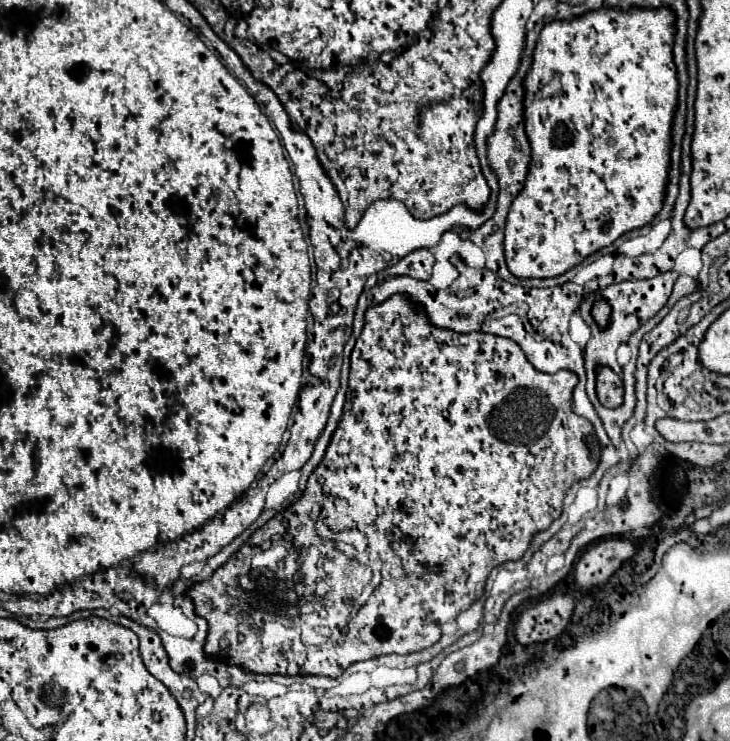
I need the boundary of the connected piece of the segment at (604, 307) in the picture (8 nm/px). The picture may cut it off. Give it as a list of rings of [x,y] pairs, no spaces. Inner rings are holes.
[[[603,298],[595,300],[593,308],[591,308],[591,316],[593,316],[593,320],[597,322],[599,328],[607,328],[609,320],[611,320],[611,308],[609,308],[607,300],[603,300]]]

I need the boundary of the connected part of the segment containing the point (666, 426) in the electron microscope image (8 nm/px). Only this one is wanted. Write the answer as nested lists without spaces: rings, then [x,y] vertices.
[[[661,418],[655,422],[655,428],[669,442],[689,442],[691,440],[691,430],[689,426],[683,426],[681,420]]]

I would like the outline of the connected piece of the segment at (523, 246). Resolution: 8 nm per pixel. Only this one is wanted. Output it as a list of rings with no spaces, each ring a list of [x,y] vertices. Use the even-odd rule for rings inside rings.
[[[633,6],[629,10],[599,8],[599,10],[591,10],[573,20],[551,20],[549,24],[543,26],[535,54],[533,54],[531,70],[523,81],[525,126],[527,126],[529,142],[531,142],[531,166],[529,166],[529,174],[527,174],[523,190],[511,204],[511,210],[507,216],[507,226],[505,226],[505,262],[513,276],[517,276],[517,278],[555,278],[559,274],[565,274],[573,266],[579,266],[587,256],[613,244],[621,234],[625,234],[629,230],[637,230],[637,228],[653,222],[653,218],[661,212],[667,184],[669,184],[669,166],[671,166],[671,148],[673,148],[671,124],[673,124],[673,116],[677,110],[677,90],[679,90],[677,68],[673,64],[673,40],[675,40],[675,32],[677,32],[675,20],[677,20],[675,12],[669,10],[667,6],[661,6],[661,8]],[[555,73],[559,74],[561,90],[547,98],[539,96],[541,88],[550,82]]]

